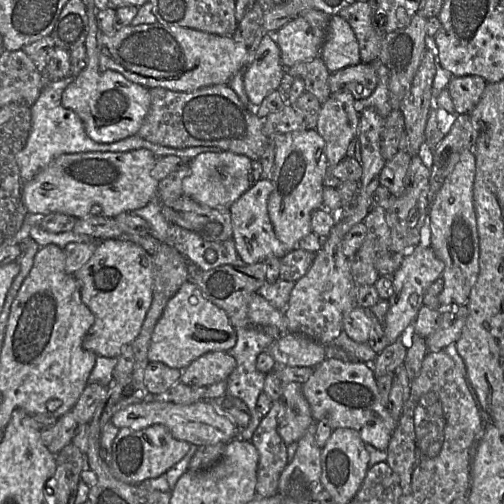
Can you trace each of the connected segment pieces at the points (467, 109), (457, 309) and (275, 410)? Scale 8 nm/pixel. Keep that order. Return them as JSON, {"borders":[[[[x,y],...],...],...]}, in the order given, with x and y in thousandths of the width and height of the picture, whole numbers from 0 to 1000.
{"borders":[[[[946,149],[901,151],[889,181],[905,228],[931,226],[950,202],[966,163]]],[[[927,605],[881,611],[877,637],[867,655],[843,671],[849,698],[881,694],[893,683],[905,683],[931,625]]],[[[540,796],[538,812],[508,849],[498,879],[514,899],[508,982],[538,986],[550,978],[556,942],[569,915],[569,883],[552,859],[560,800]]]]}

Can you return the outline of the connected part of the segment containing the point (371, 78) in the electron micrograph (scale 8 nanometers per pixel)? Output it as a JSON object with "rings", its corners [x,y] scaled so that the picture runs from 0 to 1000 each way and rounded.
{"rings":[[[714,123],[655,147],[651,167],[657,185],[692,181],[704,198],[736,188],[750,167],[740,125]]]}

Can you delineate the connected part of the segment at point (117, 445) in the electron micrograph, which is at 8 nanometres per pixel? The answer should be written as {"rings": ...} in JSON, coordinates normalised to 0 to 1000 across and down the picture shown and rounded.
{"rings":[[[306,841],[278,853],[238,851],[222,883],[216,929],[234,952],[272,962],[325,942],[349,923],[377,891],[377,879],[345,869],[331,847]]]}

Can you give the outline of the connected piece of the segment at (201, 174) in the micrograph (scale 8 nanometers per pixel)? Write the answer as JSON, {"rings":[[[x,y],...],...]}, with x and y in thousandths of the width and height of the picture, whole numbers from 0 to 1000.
{"rings":[[[454,300],[399,304],[375,321],[377,345],[361,359],[363,387],[429,415],[456,413],[496,371],[500,317]]]}

